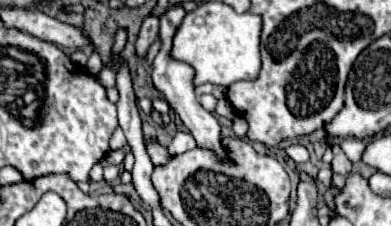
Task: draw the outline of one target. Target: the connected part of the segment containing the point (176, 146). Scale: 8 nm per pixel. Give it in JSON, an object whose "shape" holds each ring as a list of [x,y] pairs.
{"shape":[[[179,131],[175,134],[172,142],[168,146],[168,151],[171,156],[175,156],[195,147],[197,147],[197,144],[193,136],[189,132]]]}

